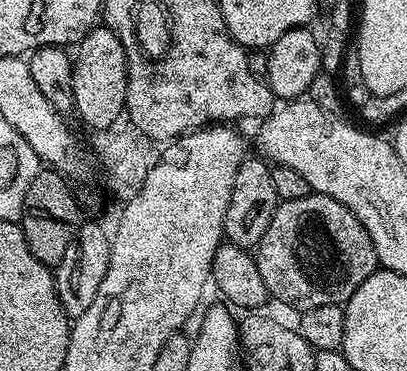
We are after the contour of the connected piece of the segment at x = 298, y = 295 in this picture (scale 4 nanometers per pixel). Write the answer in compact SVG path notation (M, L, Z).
M316 193L295 201L278 202L275 217L271 217L271 225L267 225L267 233L263 233L256 245L255 258L263 285L267 285L270 296L289 307L297 307L298 312L315 309L315 305L343 305L351 293L355 293L355 289L359 289L359 285L363 285L363 281L367 281L367 277L371 277L371 273L379 267L375 245L355 213L339 201Z

